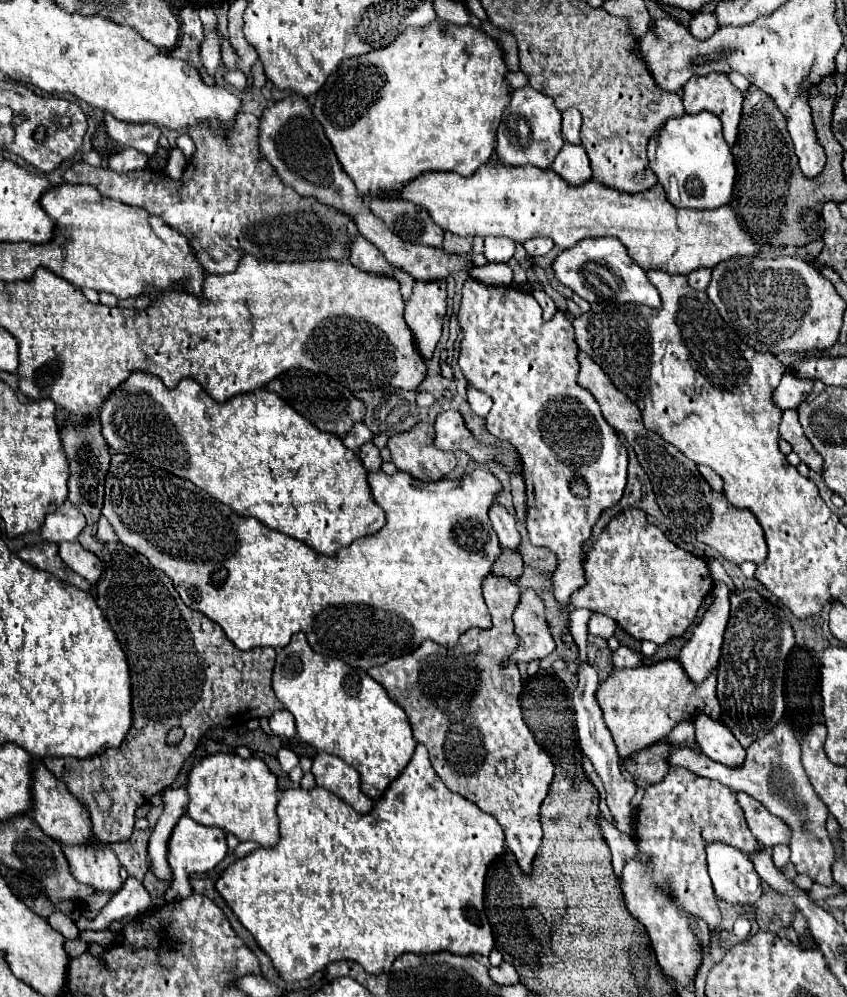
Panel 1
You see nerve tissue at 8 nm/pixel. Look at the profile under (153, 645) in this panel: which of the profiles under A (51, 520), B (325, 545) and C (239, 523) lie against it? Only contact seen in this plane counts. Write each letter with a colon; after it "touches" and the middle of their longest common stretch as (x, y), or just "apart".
A: touches (81, 513)
B: touches (103, 435)
C: touches (192, 607)

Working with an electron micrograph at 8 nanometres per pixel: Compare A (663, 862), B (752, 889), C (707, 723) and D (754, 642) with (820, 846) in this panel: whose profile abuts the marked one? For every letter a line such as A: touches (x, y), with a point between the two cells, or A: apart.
A: touches (705, 777)
B: apart
C: touches (724, 763)
D: touches (764, 735)

